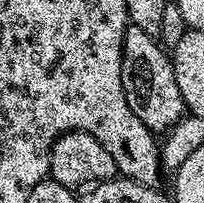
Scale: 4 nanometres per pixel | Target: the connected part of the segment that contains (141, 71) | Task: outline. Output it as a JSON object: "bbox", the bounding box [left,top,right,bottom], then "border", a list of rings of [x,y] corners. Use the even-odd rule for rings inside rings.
{"bbox":[122,25,187,132],"border":[[[127,25],[122,45],[122,83],[124,96],[128,96],[128,108],[144,120],[144,124],[155,132],[171,130],[177,122],[187,117],[184,96],[176,84],[176,72],[171,55],[164,49],[159,39],[140,32],[140,28]]]}

